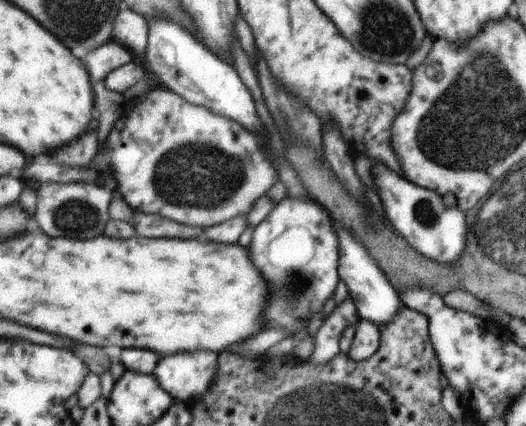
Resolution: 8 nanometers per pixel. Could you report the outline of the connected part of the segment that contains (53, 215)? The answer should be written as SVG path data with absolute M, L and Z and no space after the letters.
M109 181L109 187L97 183L44 183L37 188L37 204L34 217L41 227L51 237L73 237L73 239L95 239L105 233L105 227L111 219L109 207L113 203L115 181Z

